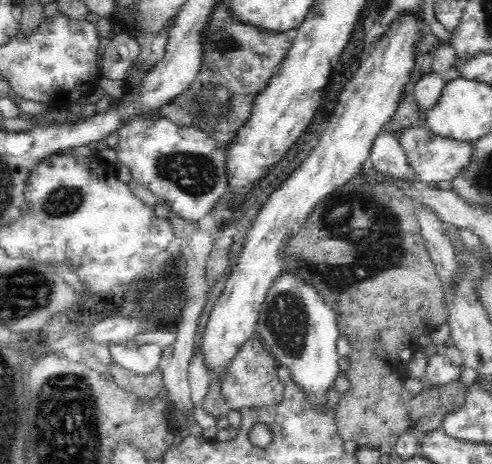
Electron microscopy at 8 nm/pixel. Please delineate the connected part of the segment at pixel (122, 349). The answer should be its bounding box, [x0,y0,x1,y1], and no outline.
[108,344,163,377]

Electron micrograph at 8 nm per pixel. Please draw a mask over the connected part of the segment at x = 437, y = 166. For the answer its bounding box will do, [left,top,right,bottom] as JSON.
[399,128,475,189]

